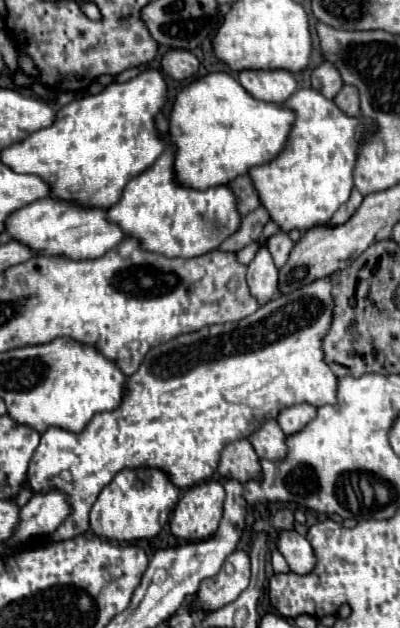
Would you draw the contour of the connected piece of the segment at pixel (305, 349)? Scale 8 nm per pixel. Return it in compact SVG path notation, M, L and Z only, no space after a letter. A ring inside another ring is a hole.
M317 279L291 295L271 299L241 321L183 333L147 353L139 371L127 379L123 401L117 409L97 413L81 433L65 433L57 427L47 429L31 457L27 481L35 493L61 491L67 495L71 515L57 527L51 539L65 541L85 533L87 515L99 491L123 469L153 467L163 471L175 487L187 489L213 475L219 463L219 451L227 443L247 437L263 419L275 419L281 407L295 403L311 403L315 407L335 403L337 377L331 375L321 353L321 337L331 323L331 307L331 283Z

